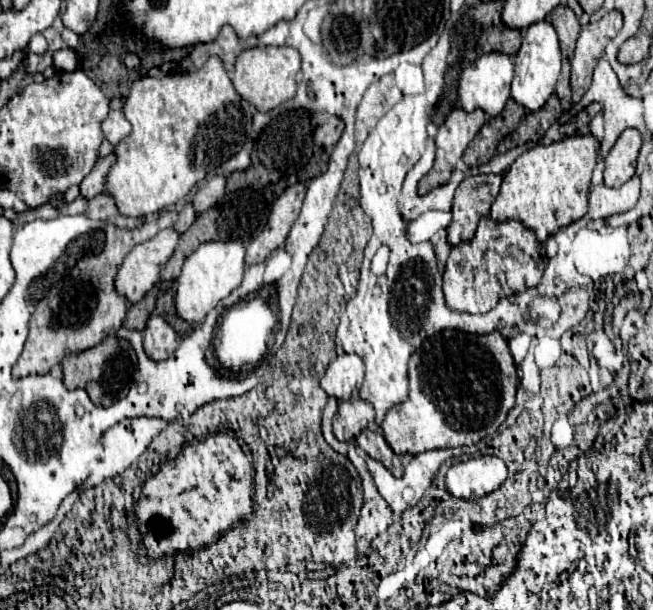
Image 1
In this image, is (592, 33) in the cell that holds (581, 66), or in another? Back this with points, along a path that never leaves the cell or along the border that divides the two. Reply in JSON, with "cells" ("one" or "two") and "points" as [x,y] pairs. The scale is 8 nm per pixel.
{"cells":"one","points":[[584,50]]}

